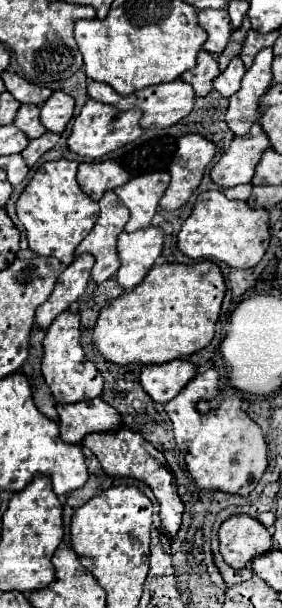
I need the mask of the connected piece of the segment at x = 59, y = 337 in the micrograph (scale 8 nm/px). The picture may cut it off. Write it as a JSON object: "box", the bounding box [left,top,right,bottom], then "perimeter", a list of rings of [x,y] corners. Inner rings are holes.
{"box":[42,311,102,403],"perimeter":[[[64,311],[46,329],[42,375],[44,375],[44,381],[52,389],[52,395],[58,403],[78,403],[78,401],[88,401],[88,399],[100,397],[102,375],[96,369],[96,365],[86,359],[86,355],[80,347],[80,317],[78,317],[78,313]]]}

